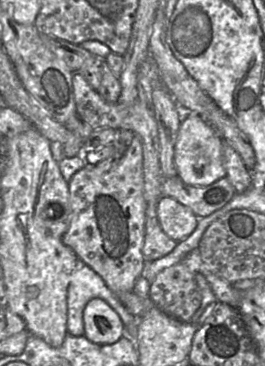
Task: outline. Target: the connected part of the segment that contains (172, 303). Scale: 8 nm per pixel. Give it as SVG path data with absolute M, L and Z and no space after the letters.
M181 262L163 269L155 277L150 284L149 298L161 310L187 322L191 322L201 305L195 273Z

